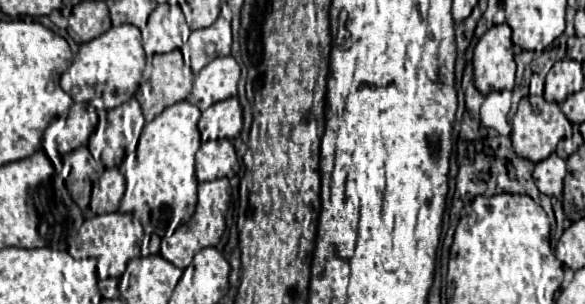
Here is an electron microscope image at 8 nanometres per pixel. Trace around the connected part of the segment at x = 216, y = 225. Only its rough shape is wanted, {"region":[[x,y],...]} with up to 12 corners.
{"region":[[228,178],[198,184],[188,224],[162,238],[160,256],[186,268],[226,228]]}

